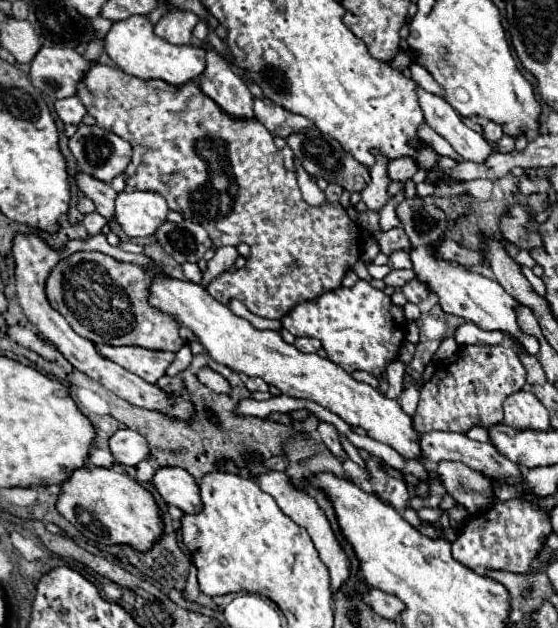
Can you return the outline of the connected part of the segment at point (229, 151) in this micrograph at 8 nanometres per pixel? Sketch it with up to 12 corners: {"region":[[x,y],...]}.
{"region":[[89,63],[77,97],[131,143],[131,189],[213,247],[251,247],[207,285],[279,319],[337,289],[361,229],[307,205],[273,135]]}

